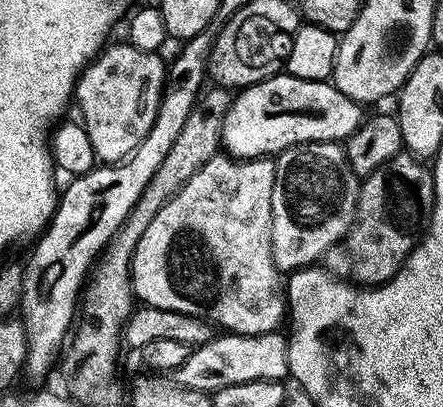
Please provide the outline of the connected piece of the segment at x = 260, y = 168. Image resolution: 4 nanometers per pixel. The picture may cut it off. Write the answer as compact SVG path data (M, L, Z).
M219 153L164 209L160 211L160 217L152 221L148 227L148 233L138 246L138 252L133 256L134 276L132 286L135 290L136 299L139 304L164 309L168 313L184 313L197 319L204 319L207 323L223 332L232 335L247 335L256 337L257 335L273 335L281 332L282 322L288 319L288 295L284 290L284 275L279 271L278 263L274 260L274 218L272 217L272 193L276 189L276 162L273 158L264 159L235 159L225 153Z

